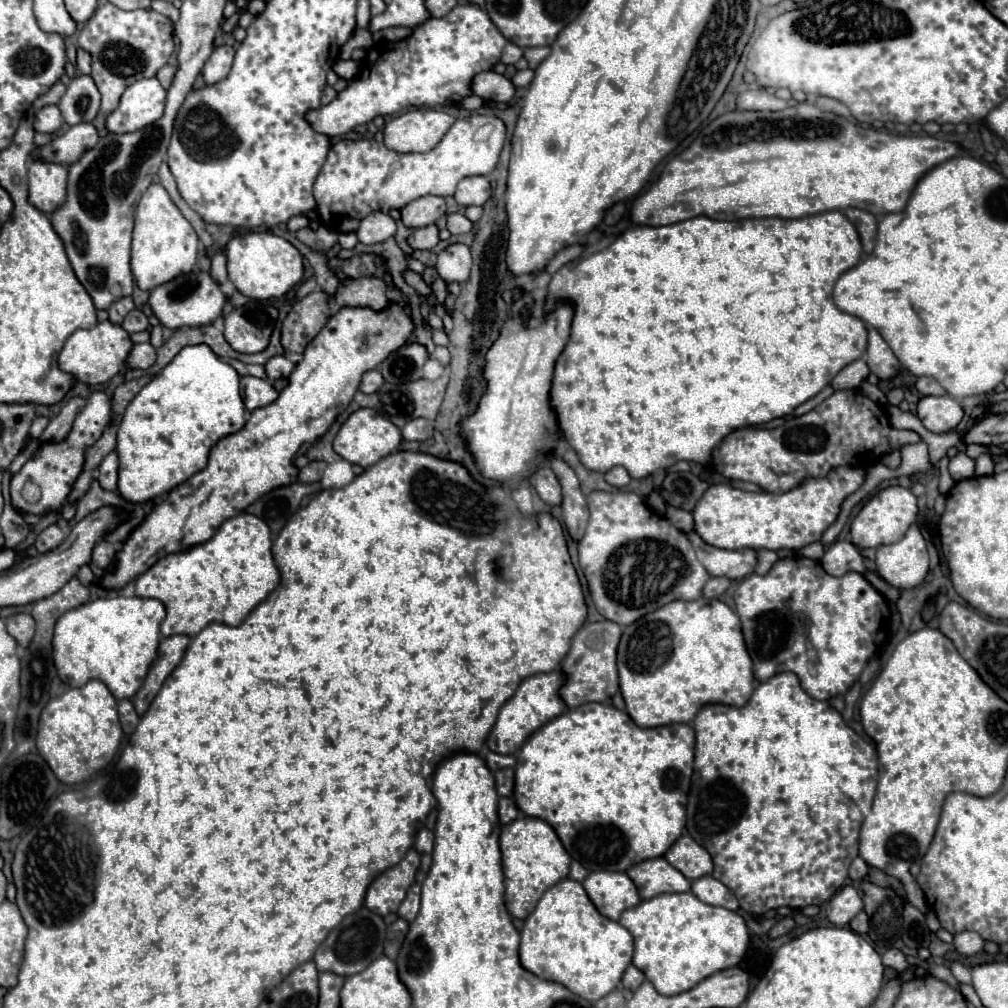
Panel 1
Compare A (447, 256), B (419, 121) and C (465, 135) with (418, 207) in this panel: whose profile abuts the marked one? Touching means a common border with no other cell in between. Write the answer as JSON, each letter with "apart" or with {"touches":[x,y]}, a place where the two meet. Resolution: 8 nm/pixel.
{"A":"apart","B":"apart","C":{"touches":[424,195]}}

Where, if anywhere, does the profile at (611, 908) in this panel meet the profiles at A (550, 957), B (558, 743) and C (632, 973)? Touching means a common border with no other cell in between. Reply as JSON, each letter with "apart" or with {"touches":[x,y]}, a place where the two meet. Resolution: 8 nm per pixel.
{"A":{"touches":[595,905]},"B":{"touches":[608,869]},"C":"apart"}

